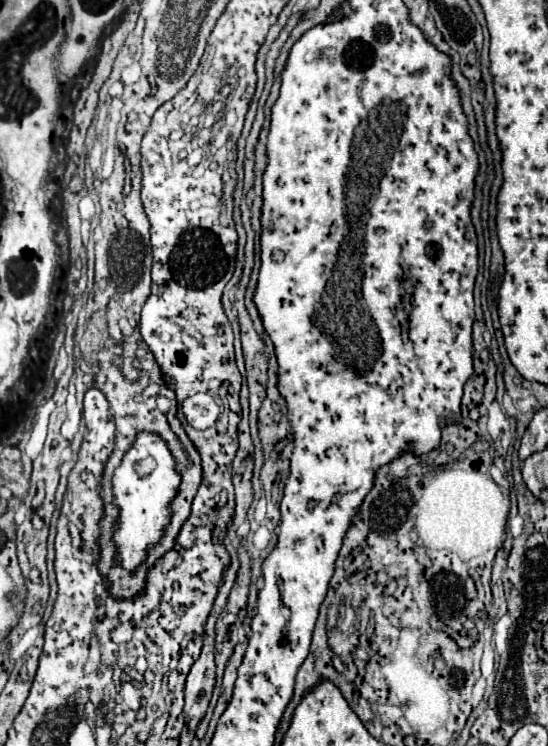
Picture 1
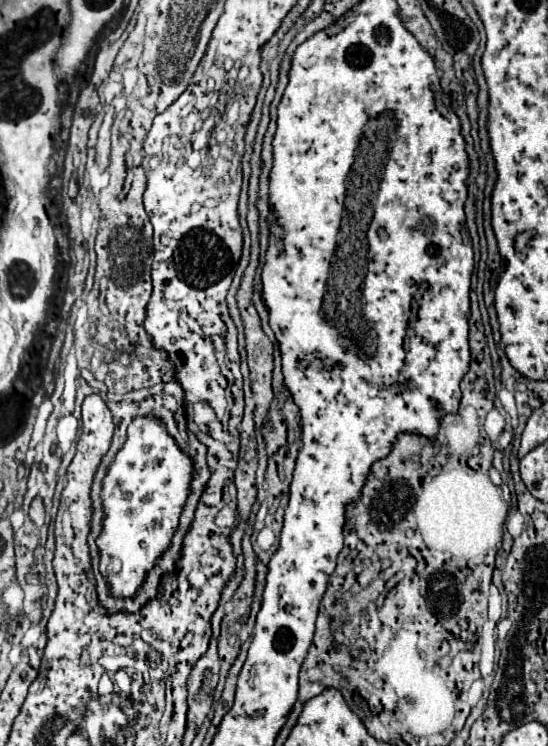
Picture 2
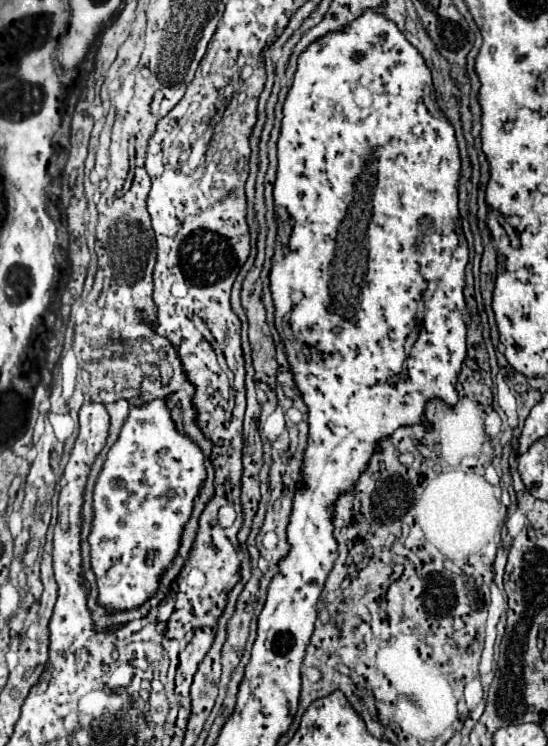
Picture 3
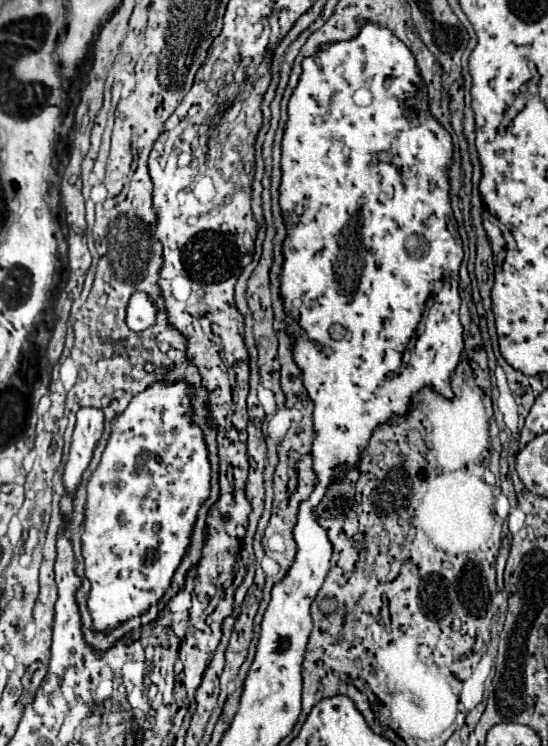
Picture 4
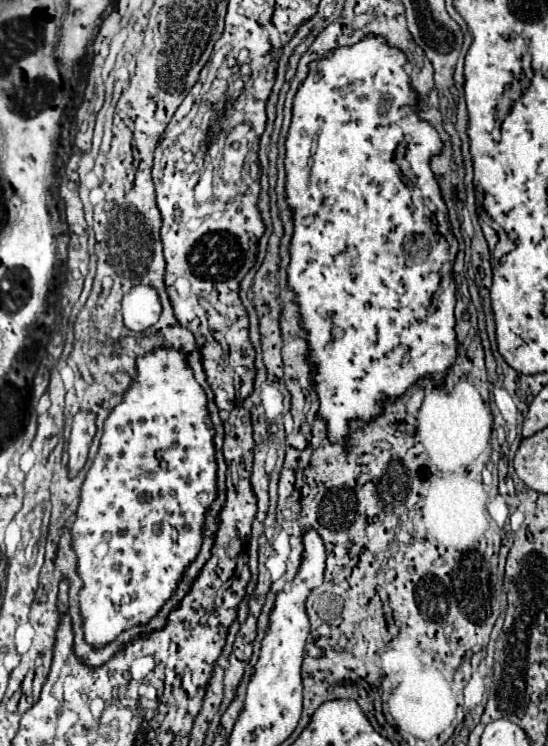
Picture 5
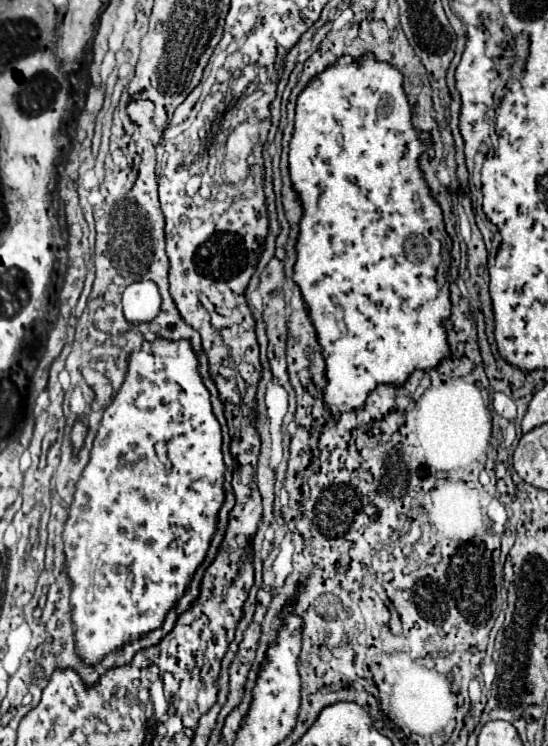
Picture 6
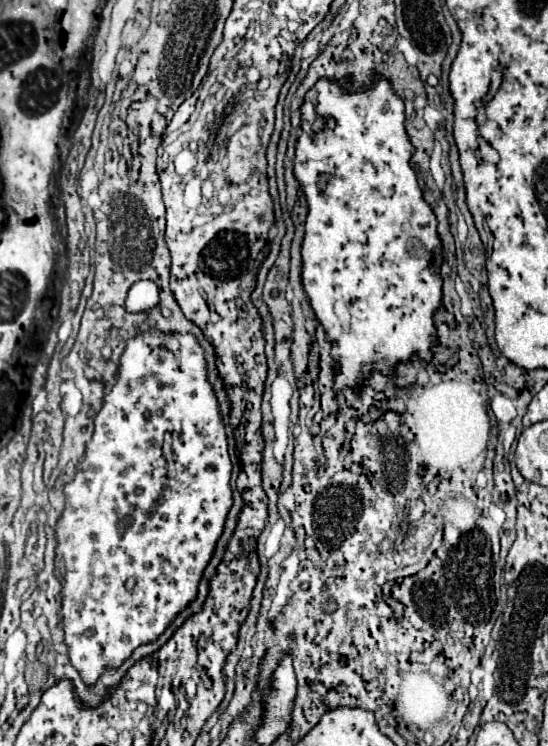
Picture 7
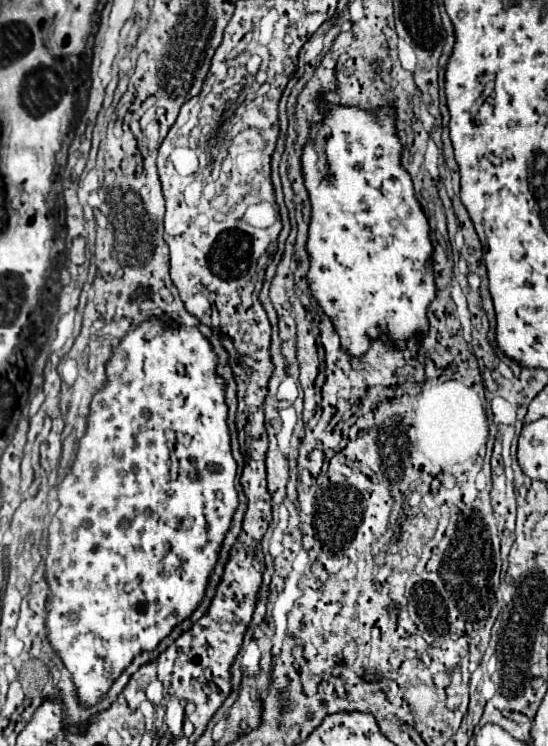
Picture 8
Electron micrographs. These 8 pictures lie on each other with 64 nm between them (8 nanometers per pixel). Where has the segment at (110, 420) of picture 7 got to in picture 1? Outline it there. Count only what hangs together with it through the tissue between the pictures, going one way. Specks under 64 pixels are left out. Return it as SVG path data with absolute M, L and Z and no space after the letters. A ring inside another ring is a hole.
M138 434L134 446L124 454L122 464L114 472L114 504L120 508L114 540L118 544L120 564L134 570L146 556L146 548L158 544L162 528L168 524L168 504L178 492L180 474L174 470L174 458L166 442L152 434Z

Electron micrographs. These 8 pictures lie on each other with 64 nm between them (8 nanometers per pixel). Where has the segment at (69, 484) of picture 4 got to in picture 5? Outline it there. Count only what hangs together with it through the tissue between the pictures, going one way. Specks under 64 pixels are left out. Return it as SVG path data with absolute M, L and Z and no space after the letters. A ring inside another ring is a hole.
M78 412L74 416L72 434L68 440L68 454L70 454L68 478L76 478L76 474L84 468L94 434L96 434L96 414L94 412Z

